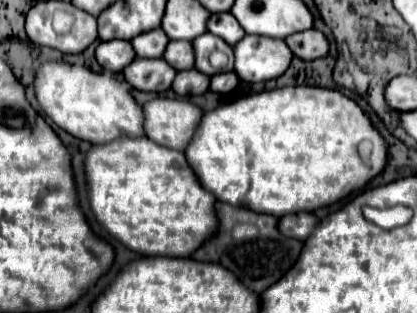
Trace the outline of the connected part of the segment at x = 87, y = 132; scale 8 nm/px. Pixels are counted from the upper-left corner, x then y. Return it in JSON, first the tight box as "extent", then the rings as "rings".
{"extent":[35,63,145,145],"rings":[[[45,63],[37,69],[35,79],[35,95],[43,111],[61,129],[93,145],[111,143],[117,137],[145,137],[143,107],[133,99],[131,89],[107,73],[93,73],[87,67],[67,63]]]}

